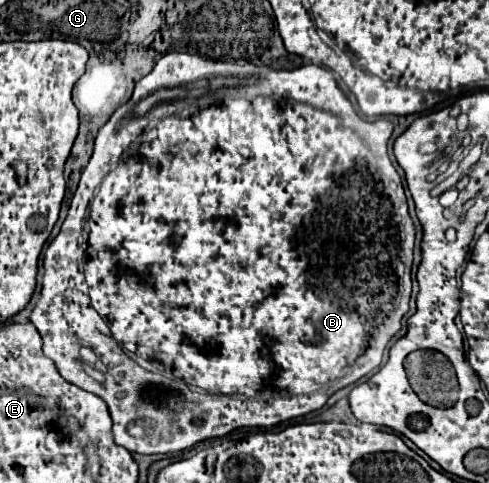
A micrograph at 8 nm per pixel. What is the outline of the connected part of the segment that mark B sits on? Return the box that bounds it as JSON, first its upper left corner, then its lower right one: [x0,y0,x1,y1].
[29,52,415,454]

